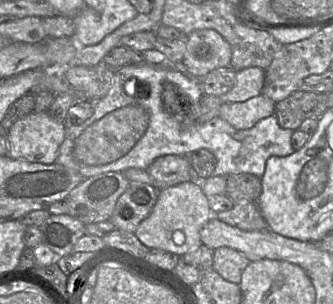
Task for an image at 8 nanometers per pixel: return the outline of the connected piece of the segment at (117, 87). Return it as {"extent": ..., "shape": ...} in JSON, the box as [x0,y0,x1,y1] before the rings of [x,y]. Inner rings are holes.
{"extent":[56,63,295,179],"shape":[[[149,63],[112,70],[112,85],[106,95],[98,101],[90,101],[92,116],[80,125],[65,127],[65,138],[56,159],[56,163],[78,172],[83,179],[106,172],[123,172],[128,168],[147,170],[160,156],[188,156],[202,148],[210,150],[216,158],[212,176],[249,173],[261,178],[269,157],[285,157],[295,152],[291,145],[293,131],[281,128],[275,115],[260,120],[250,129],[238,130],[220,117],[200,124],[190,122],[188,114],[166,114],[161,103],[163,82],[175,84],[179,88],[179,99],[183,100],[183,94],[190,105],[198,103],[204,95],[201,79],[186,72]],[[145,90],[148,91],[146,97],[134,95]]]}

